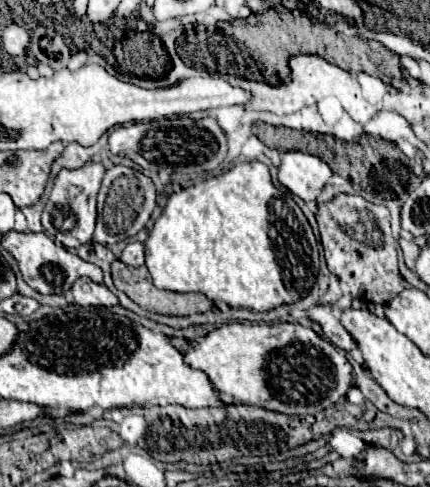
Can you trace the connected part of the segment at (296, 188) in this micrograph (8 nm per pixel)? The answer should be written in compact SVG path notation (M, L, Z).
M299 150L281 154L279 182L305 202L315 200L331 176L331 168L319 156Z

